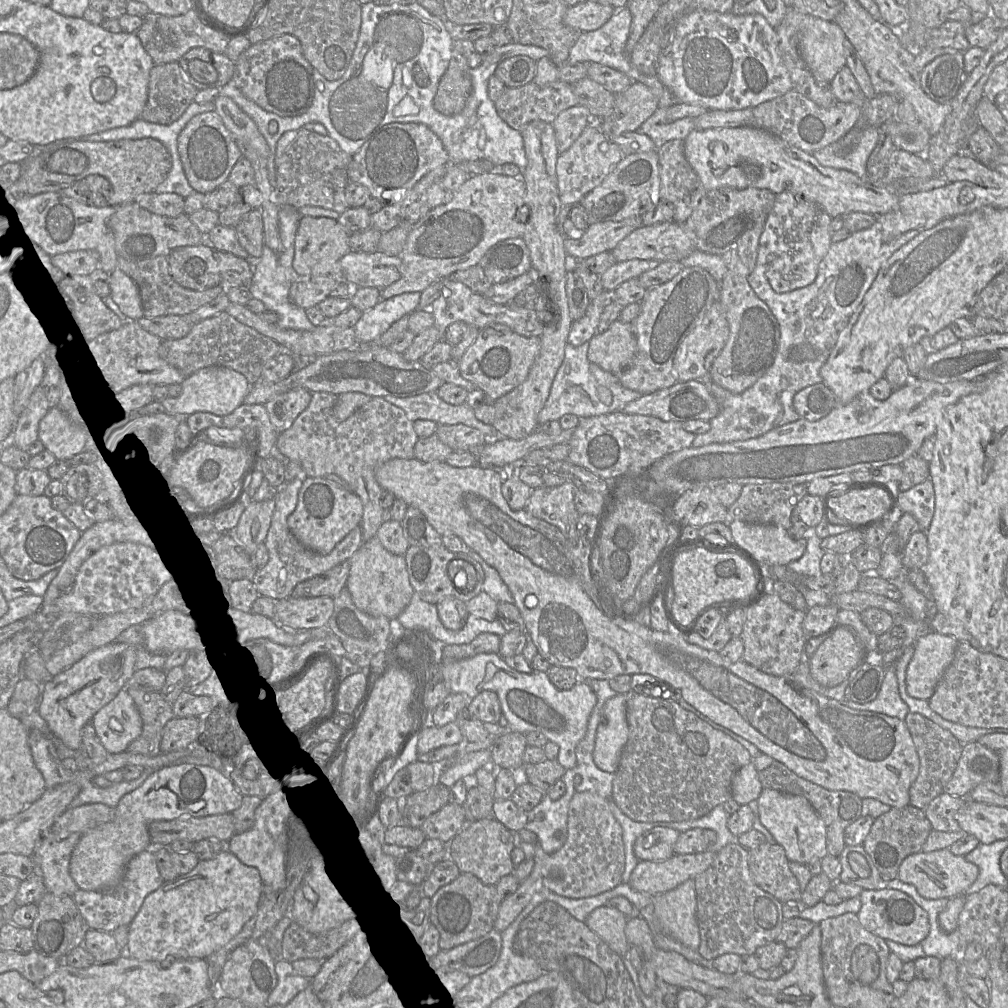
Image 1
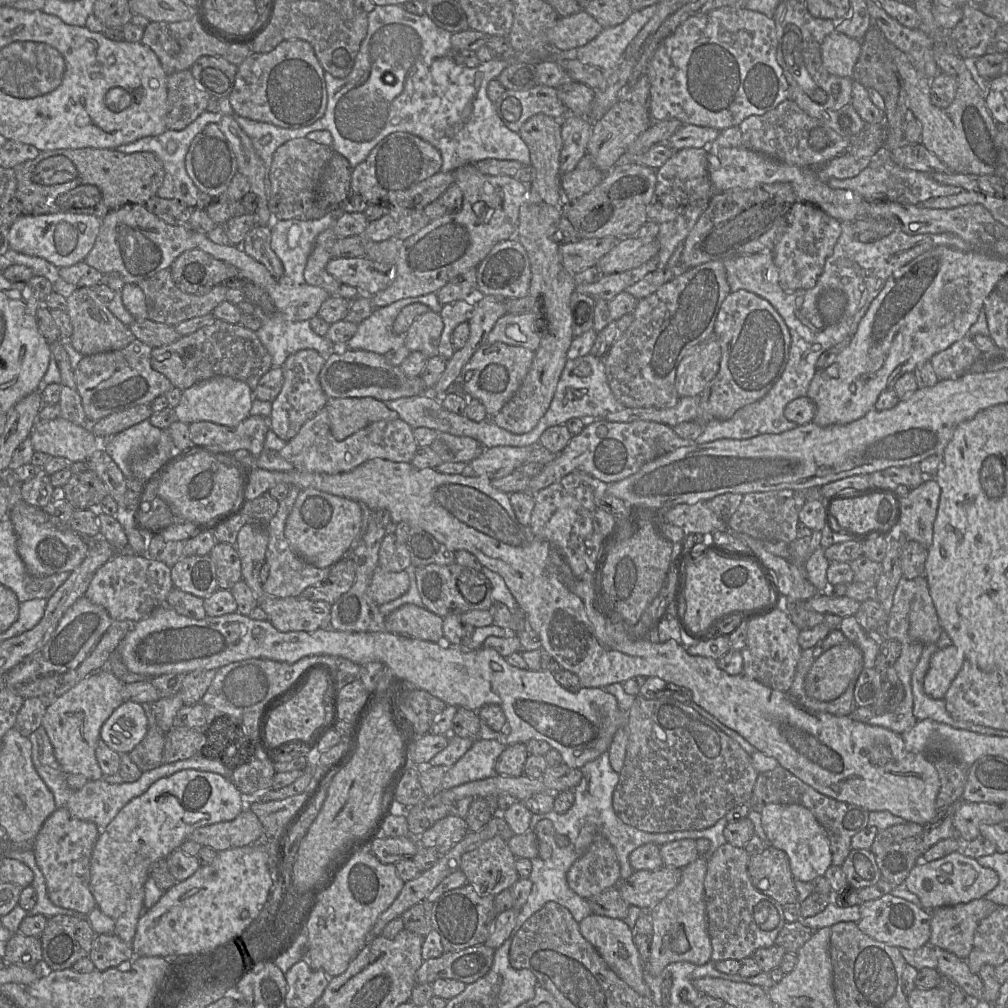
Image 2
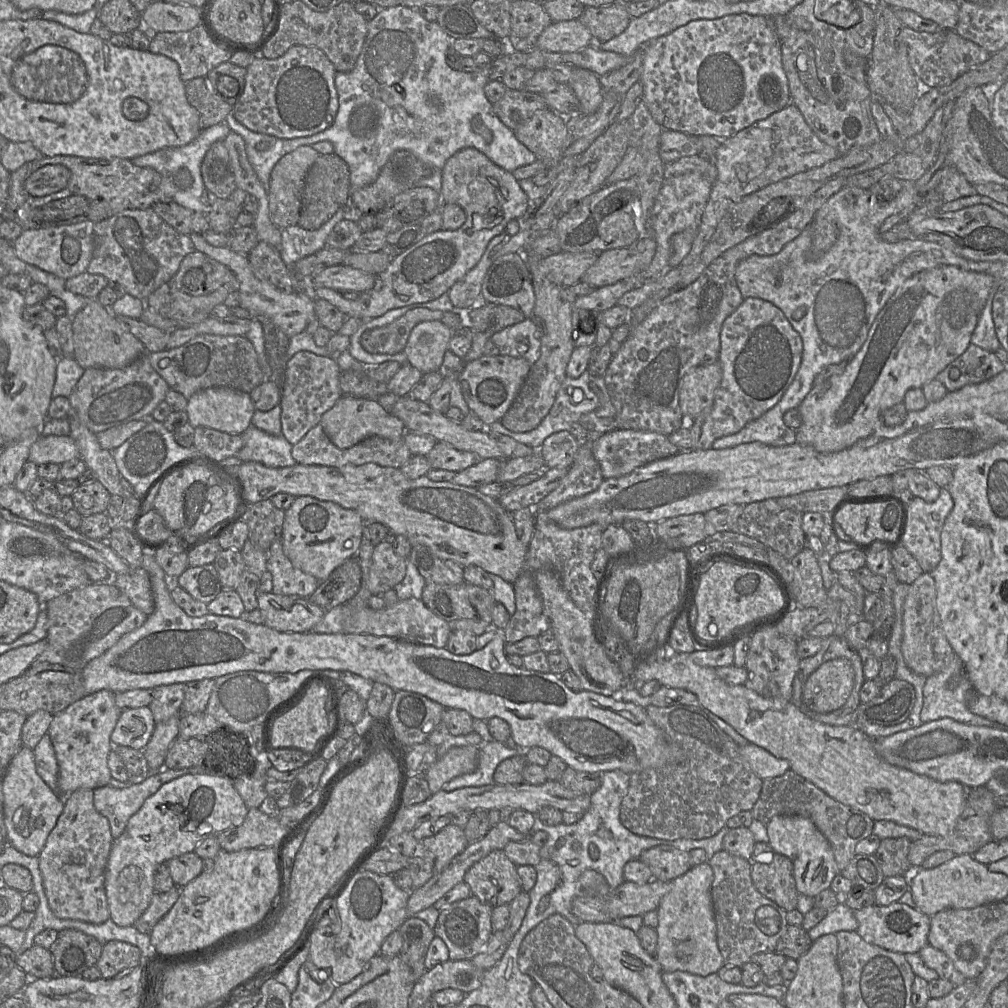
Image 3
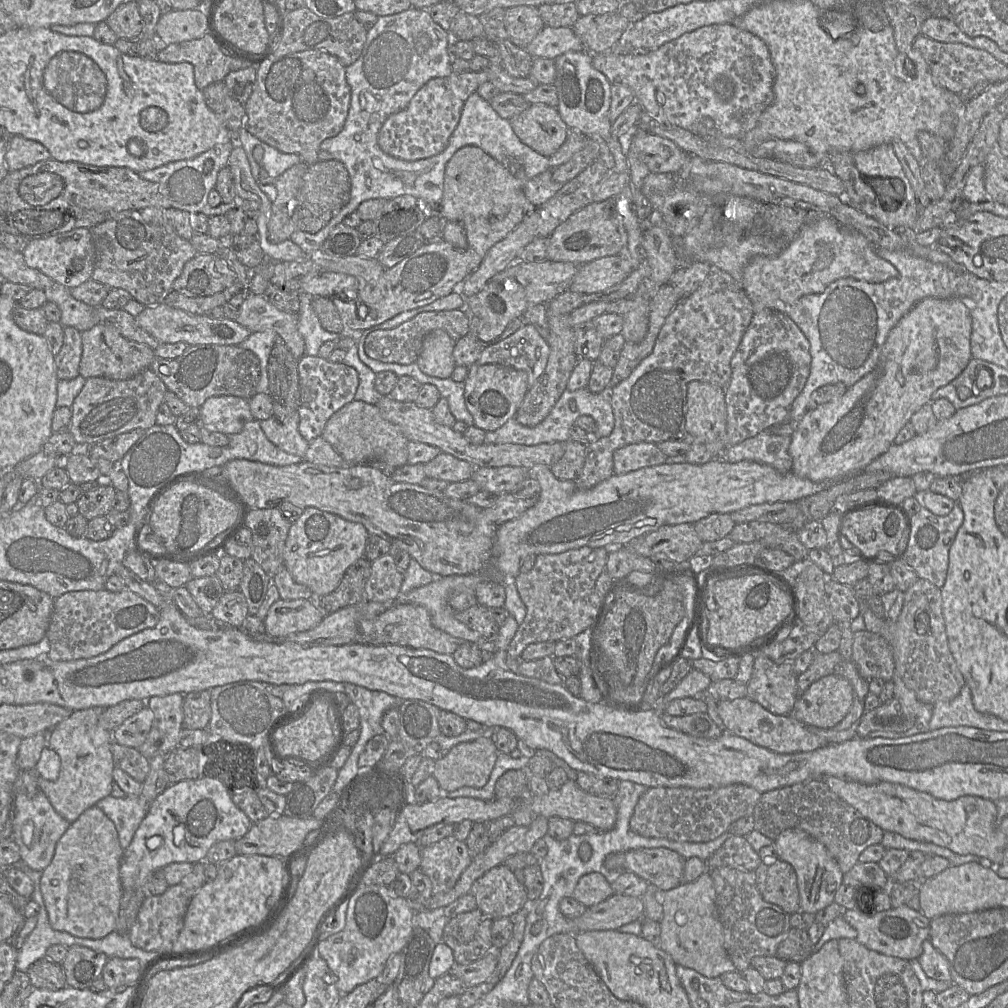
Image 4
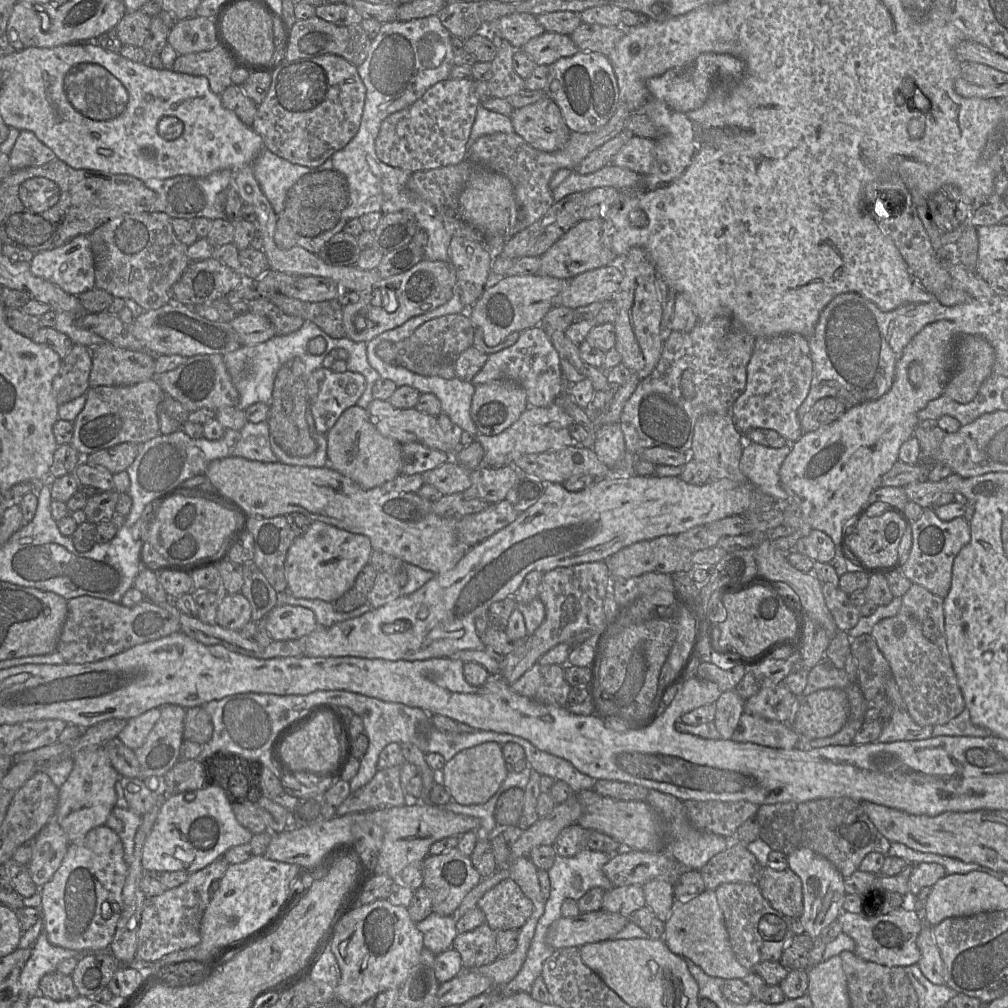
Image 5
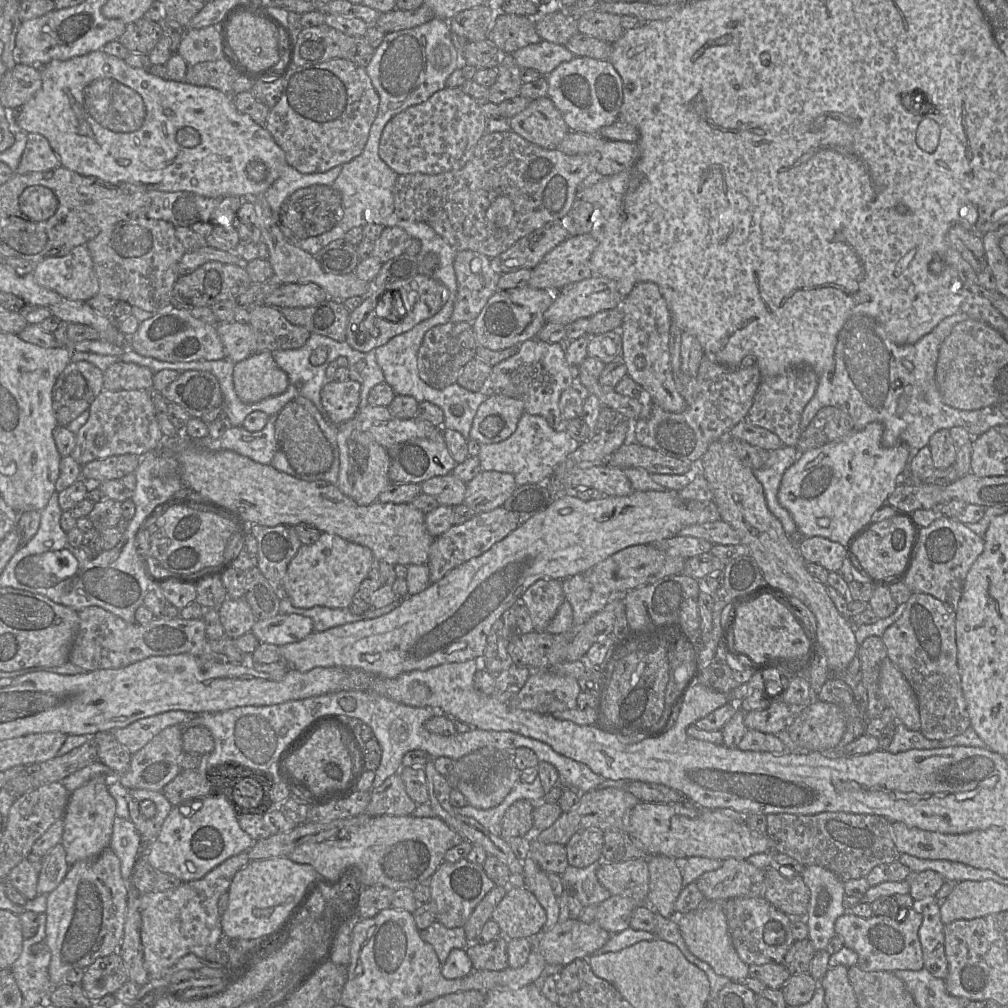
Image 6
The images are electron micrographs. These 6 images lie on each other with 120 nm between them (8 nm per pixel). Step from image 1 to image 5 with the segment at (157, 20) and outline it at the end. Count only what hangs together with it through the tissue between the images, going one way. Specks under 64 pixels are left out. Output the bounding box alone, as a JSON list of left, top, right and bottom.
[172,45,234,96]

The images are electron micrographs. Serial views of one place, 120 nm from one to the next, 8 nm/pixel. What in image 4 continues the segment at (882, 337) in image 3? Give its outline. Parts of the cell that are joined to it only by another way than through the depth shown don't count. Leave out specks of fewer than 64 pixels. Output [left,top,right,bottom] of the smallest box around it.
[791,298,972,483]

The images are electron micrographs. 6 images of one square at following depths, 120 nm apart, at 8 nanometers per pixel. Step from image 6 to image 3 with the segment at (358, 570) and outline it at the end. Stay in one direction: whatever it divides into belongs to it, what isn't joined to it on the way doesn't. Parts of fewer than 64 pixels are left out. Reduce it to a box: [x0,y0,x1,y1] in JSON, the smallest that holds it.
[282,496,366,584]

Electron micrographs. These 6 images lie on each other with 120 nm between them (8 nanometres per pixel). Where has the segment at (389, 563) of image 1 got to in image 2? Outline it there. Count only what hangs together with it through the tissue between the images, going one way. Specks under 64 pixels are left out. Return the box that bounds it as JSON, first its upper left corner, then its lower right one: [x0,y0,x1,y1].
[370,566,409,606]

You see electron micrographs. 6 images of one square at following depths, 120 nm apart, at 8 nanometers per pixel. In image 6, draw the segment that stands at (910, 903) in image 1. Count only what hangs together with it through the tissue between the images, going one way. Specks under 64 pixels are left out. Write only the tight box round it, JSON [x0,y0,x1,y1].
[835,908,924,972]

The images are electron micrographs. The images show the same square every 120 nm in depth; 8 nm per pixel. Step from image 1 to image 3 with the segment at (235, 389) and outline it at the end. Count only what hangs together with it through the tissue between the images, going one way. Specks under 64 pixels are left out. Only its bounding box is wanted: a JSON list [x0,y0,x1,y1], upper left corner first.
[185,387,255,434]

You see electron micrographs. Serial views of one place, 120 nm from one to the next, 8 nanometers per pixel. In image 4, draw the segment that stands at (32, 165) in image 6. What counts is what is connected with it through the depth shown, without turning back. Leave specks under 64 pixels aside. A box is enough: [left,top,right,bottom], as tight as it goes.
[5,135,50,171]

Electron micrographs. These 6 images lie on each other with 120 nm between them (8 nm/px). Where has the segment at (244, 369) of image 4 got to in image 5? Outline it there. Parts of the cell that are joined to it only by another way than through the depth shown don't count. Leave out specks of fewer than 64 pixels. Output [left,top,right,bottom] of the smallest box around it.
[152,354,240,412]

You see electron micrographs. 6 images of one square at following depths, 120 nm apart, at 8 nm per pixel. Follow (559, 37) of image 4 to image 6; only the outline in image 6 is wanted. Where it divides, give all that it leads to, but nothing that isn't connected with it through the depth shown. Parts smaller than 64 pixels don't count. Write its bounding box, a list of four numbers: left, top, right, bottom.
[512,40,575,77]

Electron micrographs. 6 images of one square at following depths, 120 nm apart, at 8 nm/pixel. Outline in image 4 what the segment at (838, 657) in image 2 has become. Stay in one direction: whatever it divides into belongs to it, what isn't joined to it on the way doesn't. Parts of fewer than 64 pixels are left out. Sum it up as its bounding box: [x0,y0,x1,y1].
[792,673,853,729]

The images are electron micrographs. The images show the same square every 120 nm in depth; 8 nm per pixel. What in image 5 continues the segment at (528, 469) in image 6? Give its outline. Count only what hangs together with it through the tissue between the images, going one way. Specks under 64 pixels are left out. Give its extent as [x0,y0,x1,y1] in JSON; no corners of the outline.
[473,403,576,476]

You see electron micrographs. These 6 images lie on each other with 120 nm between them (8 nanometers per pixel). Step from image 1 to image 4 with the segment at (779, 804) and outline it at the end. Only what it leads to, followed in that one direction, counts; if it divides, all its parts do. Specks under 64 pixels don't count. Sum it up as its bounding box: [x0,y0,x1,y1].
[774,829,843,914]

